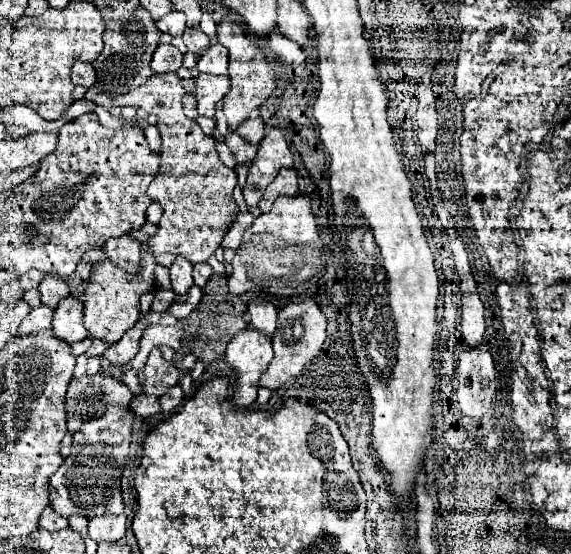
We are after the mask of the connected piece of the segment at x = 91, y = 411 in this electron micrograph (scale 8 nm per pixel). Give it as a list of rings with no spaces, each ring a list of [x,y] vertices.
[[[96,373],[70,381],[64,407],[68,417],[78,415],[82,421],[86,421],[104,415],[110,403],[124,407],[130,403],[130,399],[132,393],[124,383],[104,373]]]

